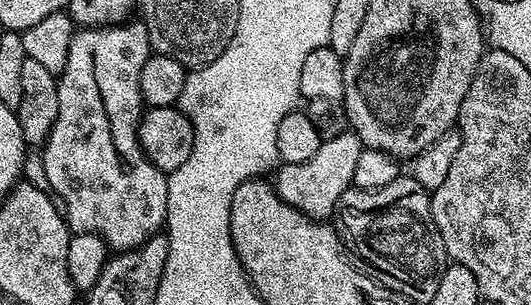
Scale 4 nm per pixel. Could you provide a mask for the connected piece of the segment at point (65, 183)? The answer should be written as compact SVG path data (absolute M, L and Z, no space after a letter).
M138 18L105 28L75 31L68 50L68 66L64 66L62 75L57 77L60 110L45 144L40 148L42 172L50 183L49 191L64 205L71 233L94 232L115 253L140 247L148 237L159 235L166 223L167 173L161 172L147 158L138 141L138 123L142 121L144 111L138 75L150 55L148 30Z

